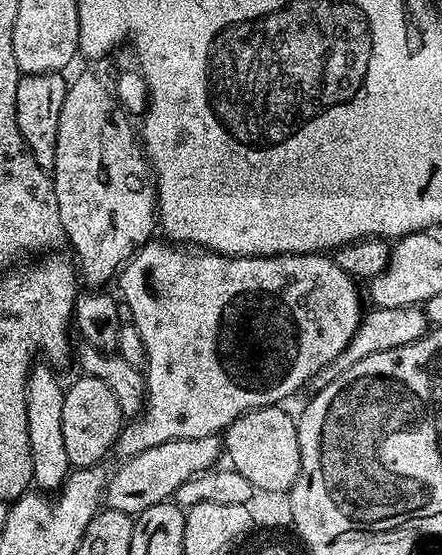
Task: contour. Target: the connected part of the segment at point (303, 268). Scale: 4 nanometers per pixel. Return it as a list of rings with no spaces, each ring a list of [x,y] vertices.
[[[150,241],[145,244],[144,247],[137,248],[133,253],[133,258],[121,268],[119,274],[116,276],[116,286],[121,286],[120,298],[125,298],[124,306],[127,308],[128,318],[135,325],[135,329],[139,333],[139,337],[143,341],[143,349],[145,350],[145,361],[143,364],[143,374],[145,376],[145,410],[140,417],[134,418],[133,423],[130,425],[122,426],[121,436],[117,439],[117,445],[115,448],[116,454],[121,454],[121,457],[128,457],[130,455],[138,455],[143,453],[147,449],[151,449],[155,445],[163,445],[167,441],[175,441],[176,439],[202,439],[208,435],[217,435],[224,432],[226,427],[231,426],[238,417],[241,416],[242,411],[250,410],[254,407],[271,407],[280,404],[281,399],[285,399],[288,395],[293,395],[301,386],[308,384],[312,380],[313,376],[318,375],[326,365],[331,361],[335,361],[335,357],[339,357],[339,353],[343,353],[343,349],[347,349],[347,341],[351,341],[351,337],[355,337],[355,329],[361,323],[361,317],[363,314],[363,306],[361,307],[361,299],[363,303],[363,295],[357,292],[359,287],[358,280],[354,279],[352,275],[343,273],[343,269],[339,269],[339,265],[335,265],[335,261],[332,257],[325,253],[318,253],[315,255],[256,255],[255,257],[235,257],[234,255],[217,255],[213,251],[207,251],[204,249],[190,249],[185,245],[178,245],[172,241]]]

